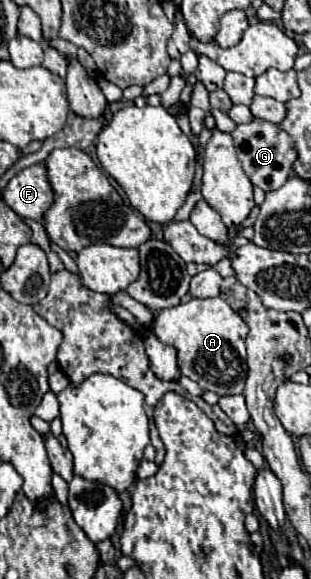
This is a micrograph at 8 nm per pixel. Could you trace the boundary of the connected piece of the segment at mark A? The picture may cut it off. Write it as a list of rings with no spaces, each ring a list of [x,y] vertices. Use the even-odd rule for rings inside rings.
[[[190,298],[186,302],[180,302],[178,306],[160,310],[156,314],[156,322],[154,322],[154,334],[158,336],[160,342],[170,344],[178,350],[178,366],[182,370],[184,376],[188,376],[190,380],[198,382],[204,390],[212,390],[218,396],[224,394],[242,394],[244,390],[244,380],[246,380],[246,336],[248,336],[248,326],[246,322],[240,318],[240,314],[236,310],[230,308],[230,304],[226,300],[218,298]]]

